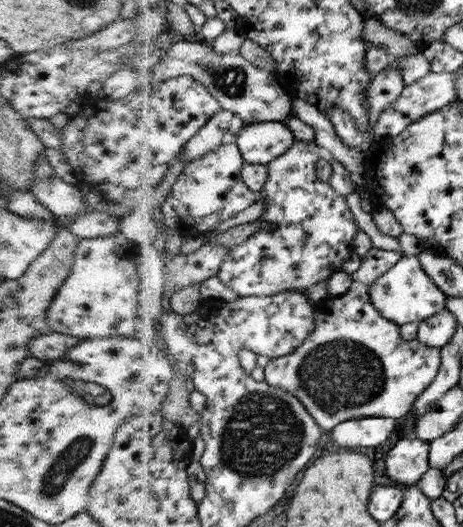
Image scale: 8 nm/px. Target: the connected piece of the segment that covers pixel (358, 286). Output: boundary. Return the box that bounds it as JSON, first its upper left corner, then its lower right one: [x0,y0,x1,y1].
[266,248,440,434]

